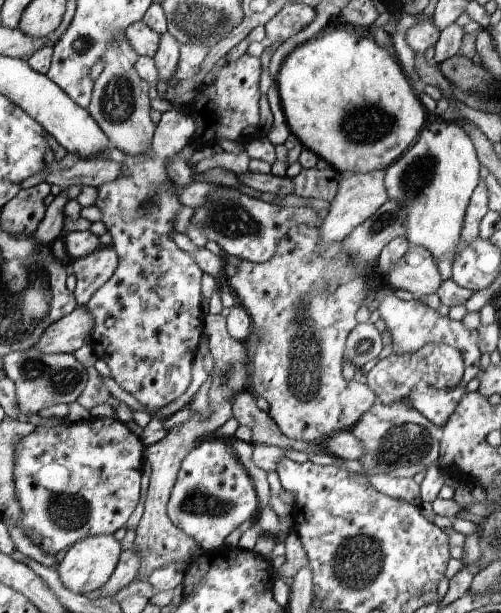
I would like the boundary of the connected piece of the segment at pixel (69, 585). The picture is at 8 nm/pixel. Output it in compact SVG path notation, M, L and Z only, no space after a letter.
M111 534L86 537L81 542L71 546L57 572L63 585L69 591L79 595L86 595L87 592L93 592L110 581L114 571L118 569L122 553L121 542Z

